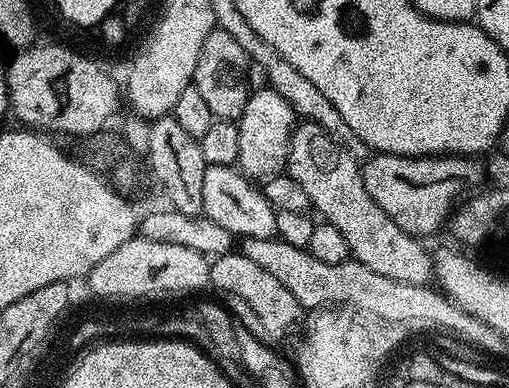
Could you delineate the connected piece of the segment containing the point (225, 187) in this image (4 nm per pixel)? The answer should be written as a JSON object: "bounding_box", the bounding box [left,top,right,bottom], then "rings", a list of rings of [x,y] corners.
{"bounding_box":[202,166,277,238],"rings":[[[205,166],[202,176],[203,217],[222,224],[226,232],[246,238],[276,237],[277,210],[268,203],[263,189],[255,181],[249,180],[239,169],[231,166]]]}

